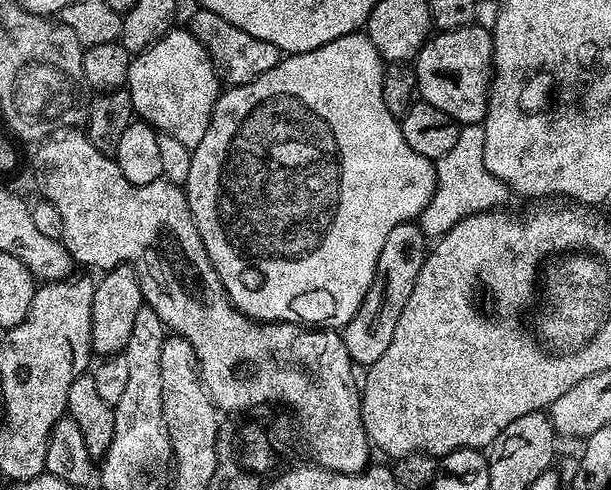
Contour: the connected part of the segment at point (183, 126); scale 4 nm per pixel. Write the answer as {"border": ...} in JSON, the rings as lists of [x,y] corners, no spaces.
{"border":[[[181,27],[171,29],[155,45],[148,47],[131,60],[125,88],[134,104],[134,112],[141,120],[151,125],[158,133],[172,135],[172,139],[184,143],[191,151],[197,147],[200,139],[204,139],[204,131],[208,131],[208,123],[214,114],[214,104],[218,102],[220,96],[220,82],[209,55],[201,43]]]}

